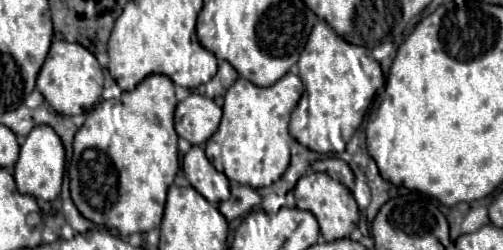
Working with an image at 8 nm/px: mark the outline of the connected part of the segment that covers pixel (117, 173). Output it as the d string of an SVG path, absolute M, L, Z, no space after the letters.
M148 75L122 97L100 101L86 117L74 137L74 155L70 161L70 191L74 205L96 225L114 227L120 233L150 231L160 225L166 191L178 171L178 135L174 131L174 83L166 75Z

